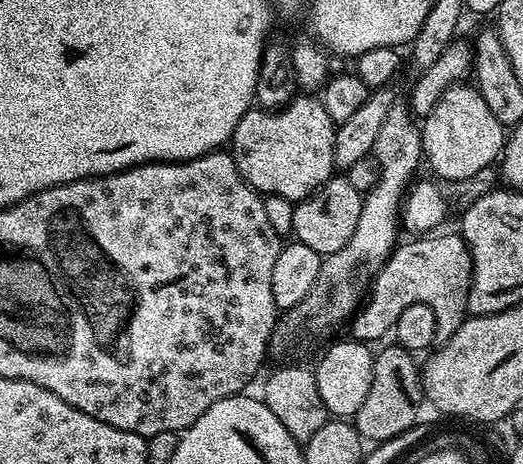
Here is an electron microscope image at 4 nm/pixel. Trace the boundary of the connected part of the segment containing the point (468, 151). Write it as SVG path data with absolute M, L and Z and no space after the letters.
M464 82L444 91L434 110L423 117L420 128L423 159L444 182L468 179L482 167L495 165L504 151L505 139L505 125L500 124L494 114L490 114L486 98L482 98L475 86Z

